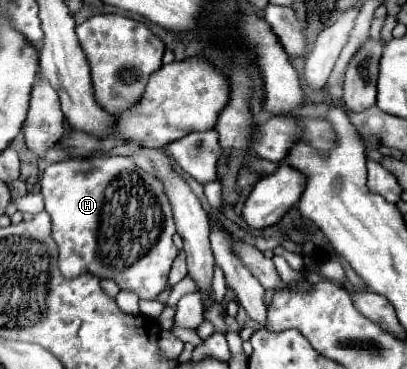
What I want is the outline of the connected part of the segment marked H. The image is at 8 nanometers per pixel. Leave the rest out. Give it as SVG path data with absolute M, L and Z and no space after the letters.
M90 156L90 158L68 158L68 160L62 160L62 162L56 162L56 164L50 164L42 178L40 178L40 192L44 196L44 210L50 214L52 218L52 238L54 242L58 244L58 250L60 250L60 258L58 258L58 266L60 266L60 272L66 276L66 278L76 278L80 276L80 272L84 274L94 274L98 278L108 278L108 280L114 280L118 284L120 290L130 290L130 292L136 292L142 300L156 300L156 296L160 292L166 290L168 286L168 274L170 274L170 268L172 268L172 262L174 258L178 256L178 248L174 246L172 242L172 236L176 232L176 226L174 226L174 218L172 218L172 208L168 204L168 198L164 196L164 190L162 190L162 182L156 180L156 176L140 170L128 156Z

